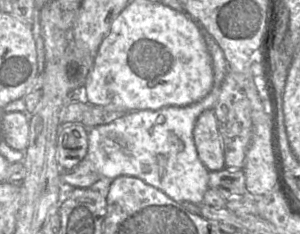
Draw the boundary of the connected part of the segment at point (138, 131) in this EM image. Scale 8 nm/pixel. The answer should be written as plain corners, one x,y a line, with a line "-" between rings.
200,26
200,29
211,56
214,71
214,83
209,94
200,101
187,106
166,106
157,110
130,111
110,123
87,128
88,149
84,157
84,159
91,162
100,175
100,179
115,179
123,175
137,177
161,190
174,201
184,203
184,206
194,214
200,214
200,206
204,204
204,195
209,188
210,171
198,157
193,130
199,115
205,110
212,110
214,108
218,100
221,84
229,71
229,65
220,46
205,28

